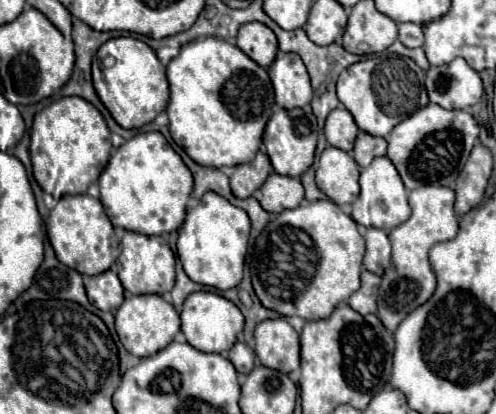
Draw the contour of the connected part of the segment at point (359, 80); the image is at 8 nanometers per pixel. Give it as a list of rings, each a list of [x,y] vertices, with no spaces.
[[[370,57],[350,65],[338,77],[338,99],[362,131],[380,137],[386,137],[392,127],[428,103],[426,89],[414,65],[406,63],[406,57]]]

